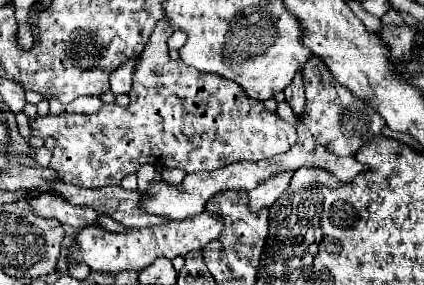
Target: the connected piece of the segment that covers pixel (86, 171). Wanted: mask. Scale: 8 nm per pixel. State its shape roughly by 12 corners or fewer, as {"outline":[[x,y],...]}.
{"outline":[[159,21],[131,103],[31,121],[79,187],[143,163],[261,161],[295,127],[237,83],[171,61]]}

